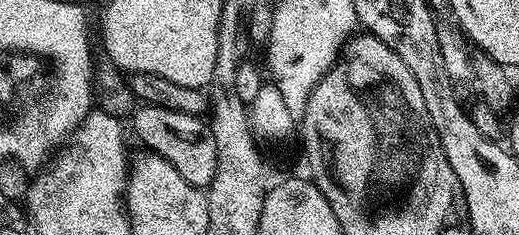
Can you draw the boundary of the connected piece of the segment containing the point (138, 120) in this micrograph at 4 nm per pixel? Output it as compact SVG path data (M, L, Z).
M141 105L133 112L131 126L145 149L167 160L183 181L202 189L208 188L216 173L216 147L215 137L204 118L175 113L173 109Z

